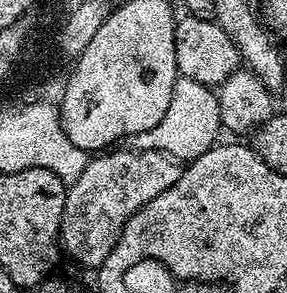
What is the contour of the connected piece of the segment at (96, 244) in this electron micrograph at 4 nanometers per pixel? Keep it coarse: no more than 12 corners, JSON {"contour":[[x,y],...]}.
{"contour":[[156,148],[95,154],[70,181],[61,248],[97,270],[185,164]]}

